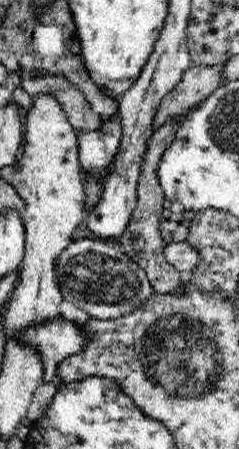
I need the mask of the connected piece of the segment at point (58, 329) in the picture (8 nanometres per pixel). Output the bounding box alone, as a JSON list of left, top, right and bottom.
[16,316,91,383]

